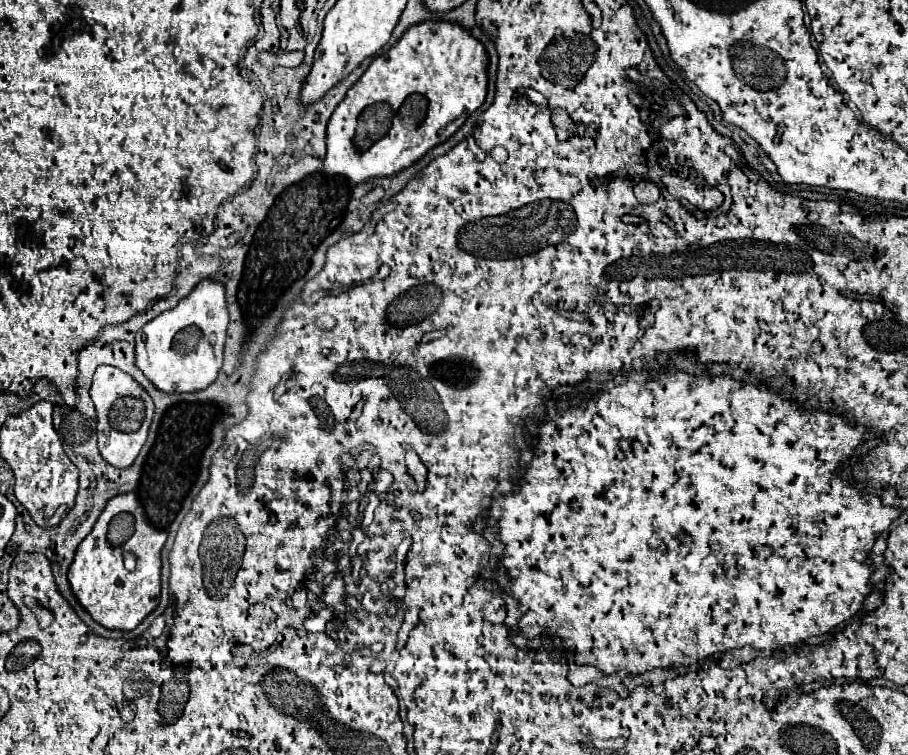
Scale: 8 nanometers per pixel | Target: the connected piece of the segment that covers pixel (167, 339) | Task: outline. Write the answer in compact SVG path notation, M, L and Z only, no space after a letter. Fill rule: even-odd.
M203 280L175 308L149 320L135 338L135 366L161 392L199 392L215 382L223 364L223 344L229 314L225 288L219 282Z

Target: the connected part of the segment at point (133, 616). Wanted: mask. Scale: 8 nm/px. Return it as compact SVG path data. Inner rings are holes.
M133 492L111 498L97 522L101 524L103 520L103 530L107 532L107 524L111 522L111 518L121 512L129 512L135 516L135 534L123 546L113 548L105 542L101 544L101 540L99 544L95 544L97 540L95 540L95 528L93 528L91 536L87 536L87 540L79 544L67 576L71 584L71 592L77 598L77 602L91 614L91 618L97 624L105 626L107 630L135 630L143 622L143 618L157 608L159 592L161 592L161 580L159 580L161 556L159 554L167 540L167 530L151 528L151 524L143 520L143 512L139 512L139 500L135 500ZM129 550L137 558L137 566L133 572L127 572L123 564L123 554Z

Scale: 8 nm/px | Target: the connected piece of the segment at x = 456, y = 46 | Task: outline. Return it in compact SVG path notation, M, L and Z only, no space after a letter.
M425 20L409 28L383 56L373 58L365 74L351 86L327 124L327 158L323 174L343 176L359 184L375 176L395 176L427 150L445 142L475 112L487 94L489 56L485 46L455 22Z

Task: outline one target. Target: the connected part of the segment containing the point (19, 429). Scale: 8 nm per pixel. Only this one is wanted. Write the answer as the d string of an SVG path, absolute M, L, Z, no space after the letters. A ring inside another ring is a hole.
M37 402L27 412L11 416L1 428L1 456L15 474L15 496L41 528L59 526L74 506L79 489L78 470L65 456L51 414L53 406L49 402Z

